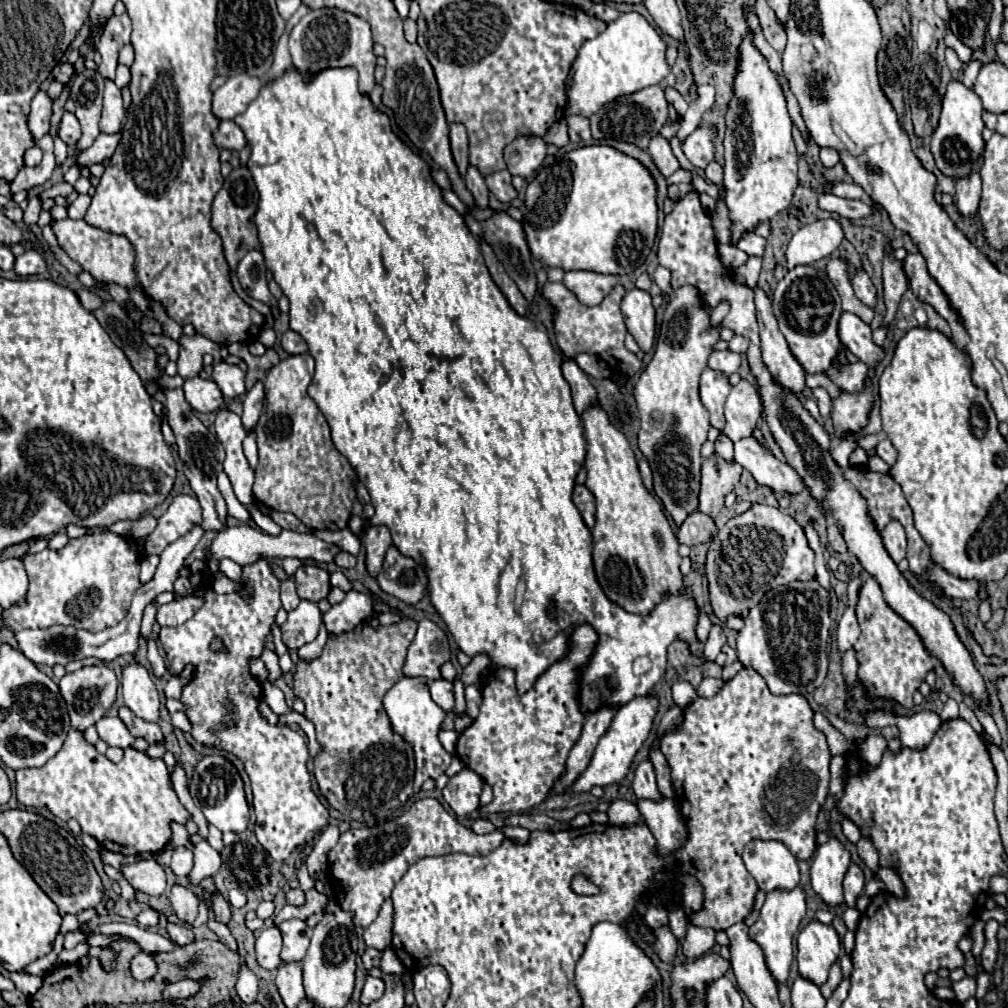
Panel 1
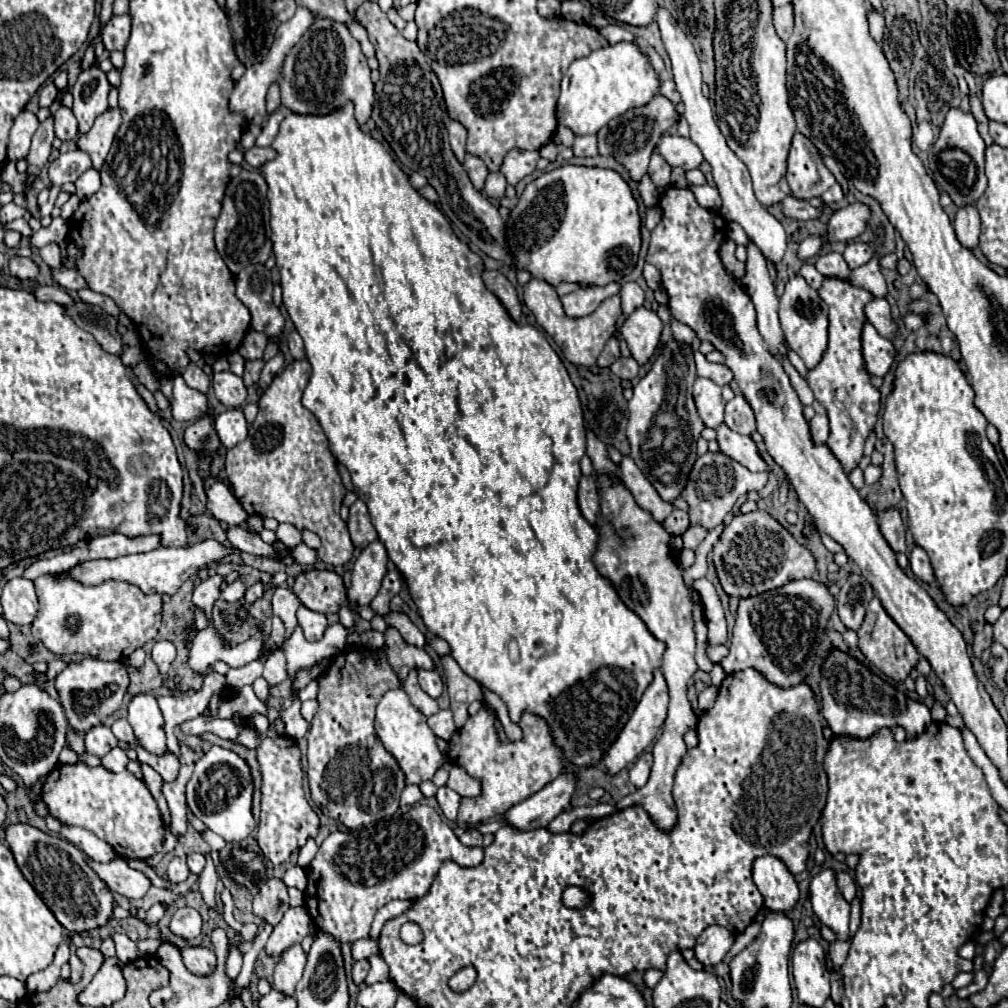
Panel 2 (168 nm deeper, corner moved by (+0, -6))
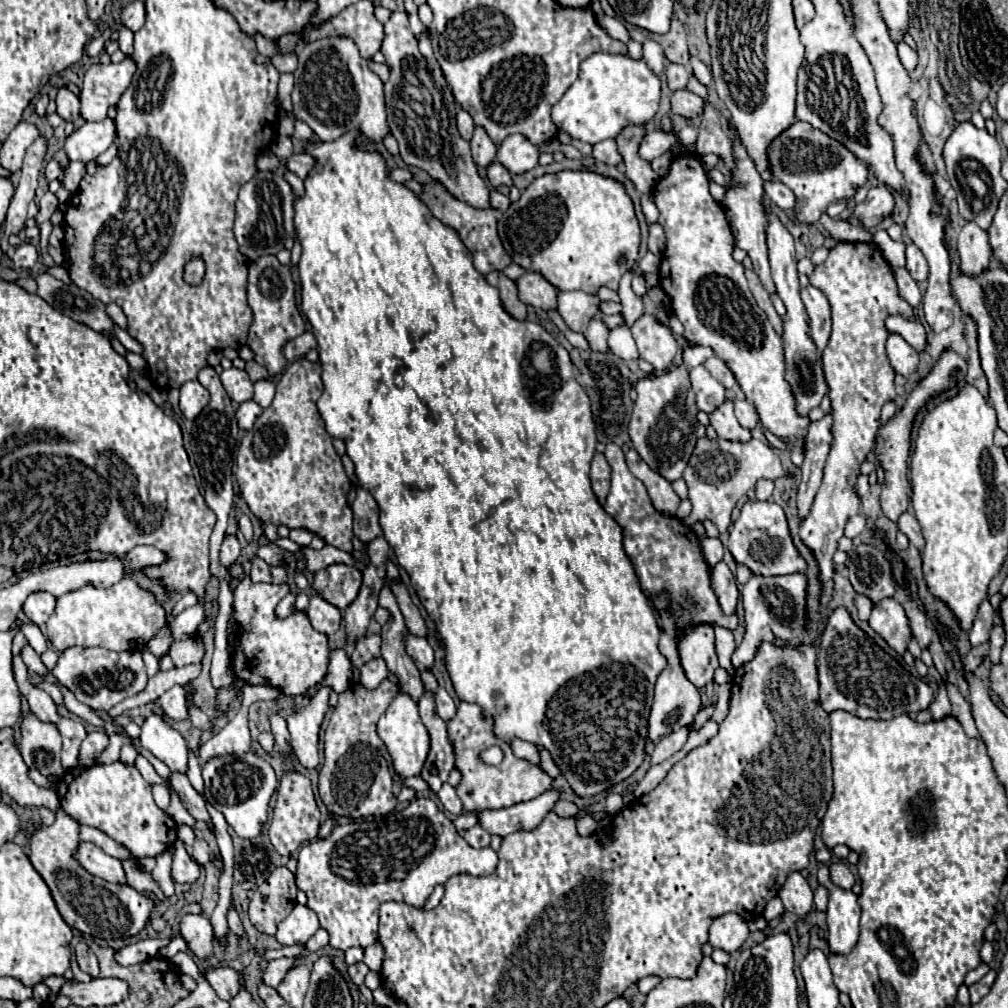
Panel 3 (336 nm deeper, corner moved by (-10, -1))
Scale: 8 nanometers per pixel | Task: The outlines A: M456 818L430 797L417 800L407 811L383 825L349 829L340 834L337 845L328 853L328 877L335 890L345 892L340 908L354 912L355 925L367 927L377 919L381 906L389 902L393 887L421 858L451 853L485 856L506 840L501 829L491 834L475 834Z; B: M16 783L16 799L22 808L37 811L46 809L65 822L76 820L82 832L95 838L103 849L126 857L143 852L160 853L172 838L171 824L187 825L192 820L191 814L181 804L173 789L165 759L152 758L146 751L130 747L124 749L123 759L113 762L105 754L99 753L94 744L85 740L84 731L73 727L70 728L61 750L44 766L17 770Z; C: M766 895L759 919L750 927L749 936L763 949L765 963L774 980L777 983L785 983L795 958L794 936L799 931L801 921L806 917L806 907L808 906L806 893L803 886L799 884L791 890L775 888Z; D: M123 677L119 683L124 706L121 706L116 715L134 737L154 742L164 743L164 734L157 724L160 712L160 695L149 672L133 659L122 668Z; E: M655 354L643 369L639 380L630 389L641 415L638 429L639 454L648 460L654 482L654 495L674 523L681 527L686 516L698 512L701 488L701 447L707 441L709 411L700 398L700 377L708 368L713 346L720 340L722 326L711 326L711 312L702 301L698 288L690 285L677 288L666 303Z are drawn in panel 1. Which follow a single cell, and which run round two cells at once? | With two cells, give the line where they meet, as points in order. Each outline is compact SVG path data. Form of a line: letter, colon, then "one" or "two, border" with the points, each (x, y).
A: one
B: one
C: one
D: two, border (124, 706), (127, 706), (141, 718), (156, 723)
E: one

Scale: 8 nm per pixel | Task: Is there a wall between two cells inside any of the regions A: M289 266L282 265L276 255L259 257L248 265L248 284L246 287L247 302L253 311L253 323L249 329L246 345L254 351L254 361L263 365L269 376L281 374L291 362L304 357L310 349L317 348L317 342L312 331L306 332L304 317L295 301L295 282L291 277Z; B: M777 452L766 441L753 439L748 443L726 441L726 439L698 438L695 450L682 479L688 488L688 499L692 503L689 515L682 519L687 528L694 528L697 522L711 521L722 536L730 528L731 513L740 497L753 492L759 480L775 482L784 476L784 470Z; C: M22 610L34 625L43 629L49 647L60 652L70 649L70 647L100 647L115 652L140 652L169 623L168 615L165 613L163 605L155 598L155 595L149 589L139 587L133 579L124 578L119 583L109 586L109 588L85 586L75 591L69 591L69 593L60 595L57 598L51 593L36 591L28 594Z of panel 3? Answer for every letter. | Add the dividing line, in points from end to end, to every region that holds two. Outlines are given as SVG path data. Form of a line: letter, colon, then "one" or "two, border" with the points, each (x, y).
A: two, border (305, 332), (303, 331), (295, 336), (283, 346), (283, 356), (287, 364)
B: one
C: two, border (56, 598), (54, 609), (43, 624), (43, 628)

